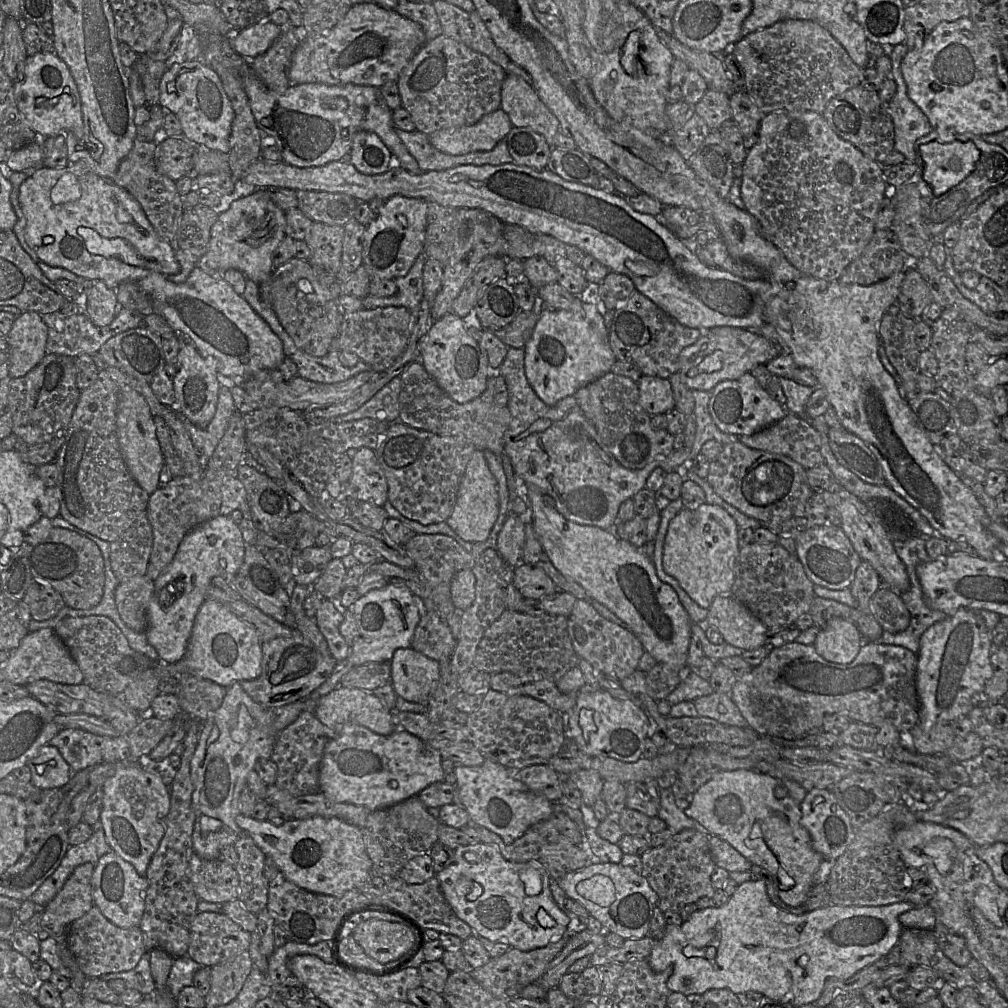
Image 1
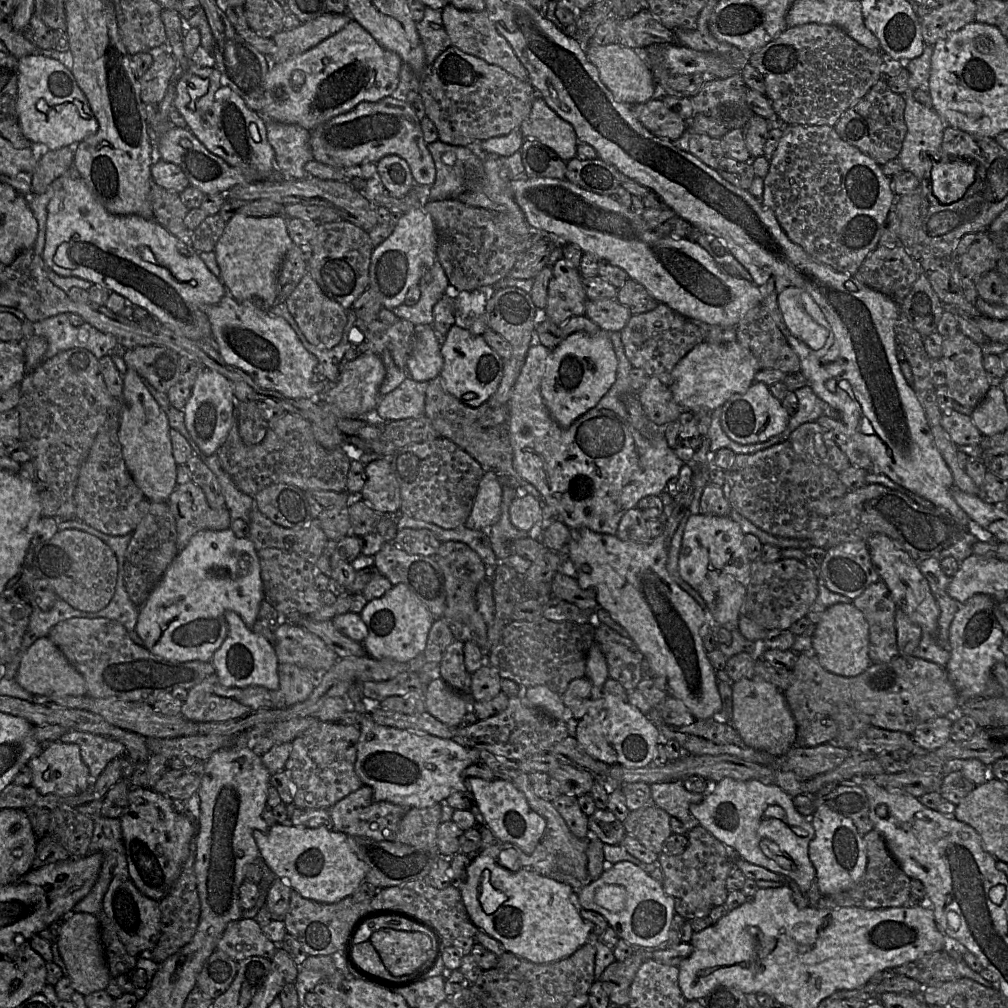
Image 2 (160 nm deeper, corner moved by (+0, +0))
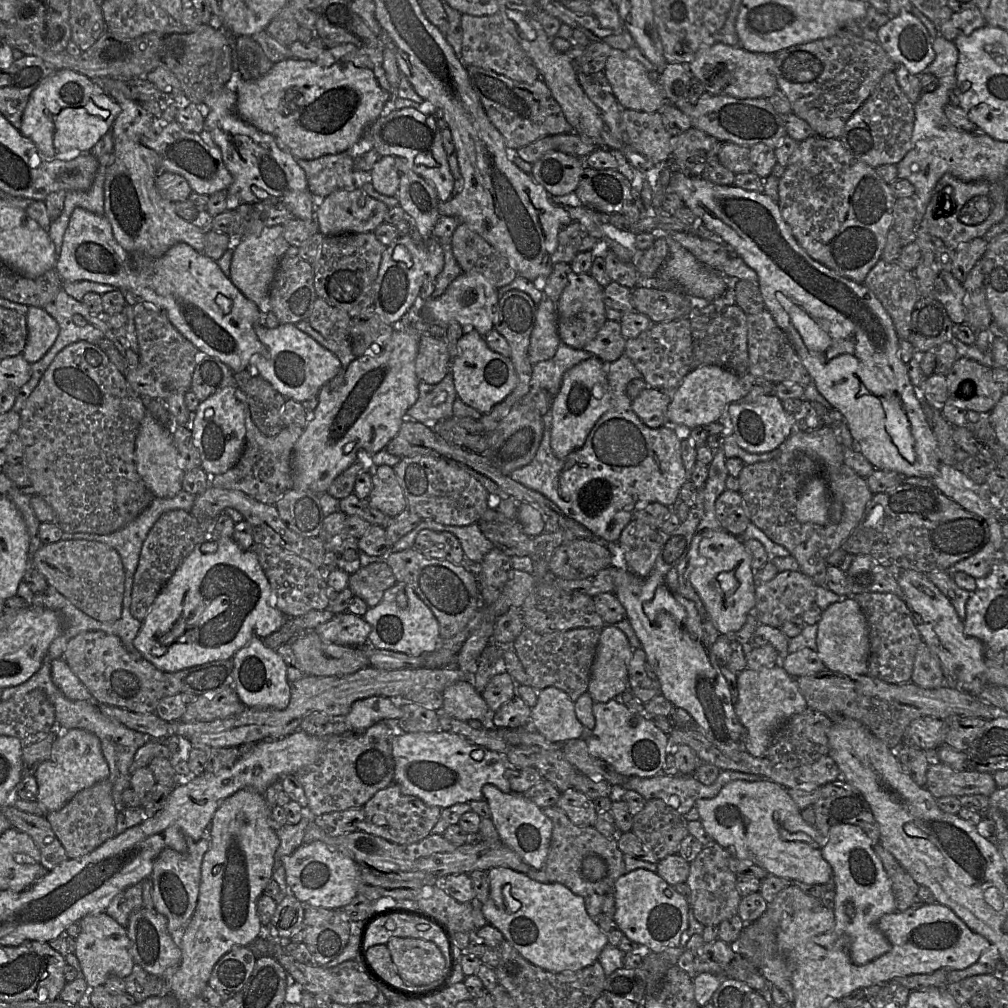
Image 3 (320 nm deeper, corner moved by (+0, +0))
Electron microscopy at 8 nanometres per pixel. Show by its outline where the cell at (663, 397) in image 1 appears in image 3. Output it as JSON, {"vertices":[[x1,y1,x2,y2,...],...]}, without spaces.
{"vertices":[[647,386,632,400,632,409,645,425,660,428,669,425,667,412,670,403,669,392]]}

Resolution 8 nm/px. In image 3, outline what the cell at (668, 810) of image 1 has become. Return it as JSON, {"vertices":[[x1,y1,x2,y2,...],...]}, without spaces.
{"vertices":[[722,770,711,785,704,785,699,782,694,775,668,775,660,773,656,776,643,778,643,777,628,777,626,782,620,787,620,789,630,789,641,794,644,799,647,801,649,799,661,799,667,805,677,810,680,814,685,815,694,805,697,799,700,798,713,798,724,785,731,781,735,780,744,780,744,781,758,781,763,779,760,775,743,773,733,770]]}

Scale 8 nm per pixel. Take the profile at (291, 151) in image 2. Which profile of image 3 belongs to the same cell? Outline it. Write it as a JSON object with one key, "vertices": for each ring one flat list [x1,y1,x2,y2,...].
{"vertices":[[345,152,296,161,305,171,308,187,315,199,322,199,337,189,361,189,368,173,356,170,354,158]]}

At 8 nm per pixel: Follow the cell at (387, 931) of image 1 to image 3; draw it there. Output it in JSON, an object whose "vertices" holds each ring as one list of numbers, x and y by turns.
{"vertices":[[392,937,386,946,398,974,412,990,436,989,444,981,448,959,433,942]]}

